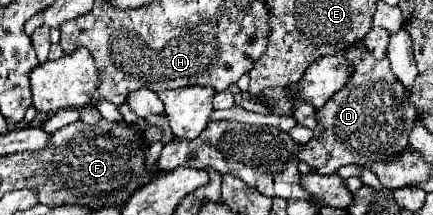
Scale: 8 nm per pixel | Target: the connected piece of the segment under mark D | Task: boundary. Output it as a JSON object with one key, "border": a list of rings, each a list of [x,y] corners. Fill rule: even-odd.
{"border":[[[349,49],[345,53],[351,63],[351,81],[339,89],[317,111],[315,135],[309,143],[301,145],[299,161],[307,163],[319,175],[333,175],[345,165],[367,165],[375,161],[387,161],[387,157],[399,157],[403,149],[409,149],[409,133],[417,123],[417,109],[409,101],[407,89],[395,81],[387,57],[377,59],[367,49]]]}

